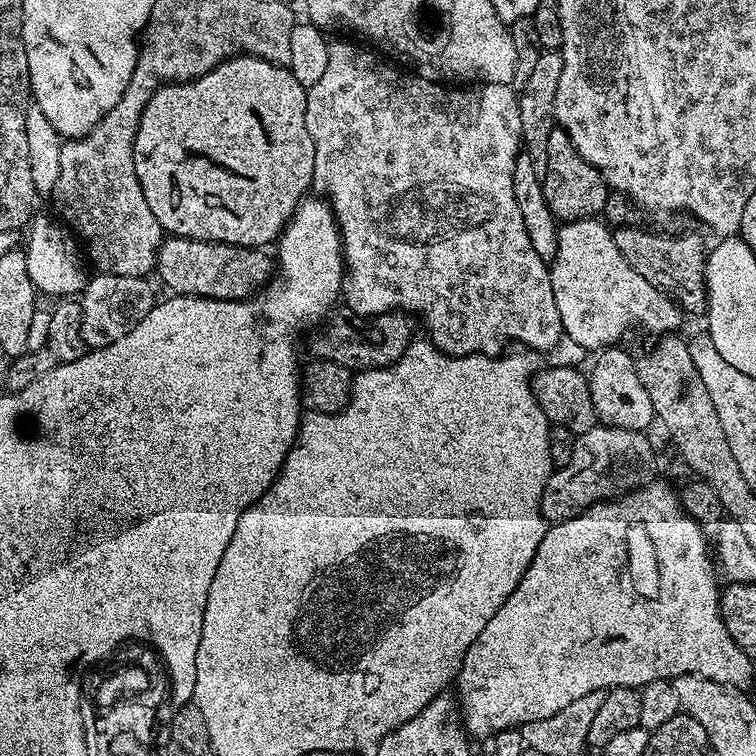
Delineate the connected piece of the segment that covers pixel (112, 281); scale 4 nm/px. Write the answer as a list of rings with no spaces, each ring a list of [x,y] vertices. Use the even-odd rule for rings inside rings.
[[[96,274],[93,277],[93,280],[91,277],[85,283],[84,291],[79,297],[82,306],[82,338],[89,349],[110,346],[118,342],[118,338],[130,334],[130,330],[134,330],[134,326],[138,326],[142,318],[146,318],[146,314],[150,314],[152,307],[158,303],[158,295],[156,296],[155,290],[152,289],[151,279],[122,274]]]

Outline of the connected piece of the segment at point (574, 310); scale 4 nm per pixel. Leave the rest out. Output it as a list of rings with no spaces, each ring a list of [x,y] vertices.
[[[603,219],[570,220],[559,225],[558,250],[556,257],[550,262],[552,285],[554,286],[554,302],[558,302],[558,318],[562,318],[564,336],[578,342],[585,350],[603,349],[615,345],[631,328],[641,328],[644,332],[653,332],[653,337],[659,338],[665,334],[677,331],[676,327],[686,319],[679,304],[663,292],[655,288],[626,258],[622,258],[622,250],[612,237],[613,229]]]

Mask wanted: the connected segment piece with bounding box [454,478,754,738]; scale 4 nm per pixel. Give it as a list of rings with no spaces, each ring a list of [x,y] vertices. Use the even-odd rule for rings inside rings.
[[[659,478],[653,479],[631,492],[614,500],[601,500],[593,508],[587,508],[580,516],[570,518],[561,524],[553,524],[545,531],[542,542],[526,570],[526,574],[518,582],[518,586],[498,606],[498,614],[482,626],[482,634],[474,638],[470,650],[466,650],[464,660],[460,663],[460,674],[454,681],[455,691],[458,693],[458,712],[462,717],[463,727],[469,737],[488,736],[495,737],[497,732],[507,728],[520,728],[528,722],[538,722],[539,719],[548,719],[566,709],[578,698],[585,697],[590,691],[611,690],[614,688],[638,688],[654,682],[655,680],[673,681],[678,676],[694,674],[728,688],[744,690],[752,680],[753,657],[746,655],[741,648],[730,638],[728,628],[720,613],[721,585],[716,585],[718,572],[714,567],[713,557],[710,555],[710,544],[704,541],[705,529],[695,520],[684,513],[680,505],[680,497],[668,484],[663,484]]]

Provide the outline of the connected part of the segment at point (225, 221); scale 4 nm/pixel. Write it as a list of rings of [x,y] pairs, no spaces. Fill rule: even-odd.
[[[232,56],[222,61],[214,70],[202,74],[193,80],[169,82],[161,86],[146,102],[146,110],[142,110],[140,125],[136,127],[134,138],[134,174],[138,174],[138,182],[142,186],[142,194],[146,194],[146,203],[154,218],[164,228],[165,233],[173,236],[185,236],[195,240],[213,240],[219,244],[233,244],[243,248],[263,249],[264,244],[271,245],[279,241],[280,233],[288,225],[300,201],[309,195],[313,187],[314,174],[314,142],[310,138],[310,130],[306,130],[306,89],[294,78],[294,74],[283,64],[271,64],[257,56]]]

